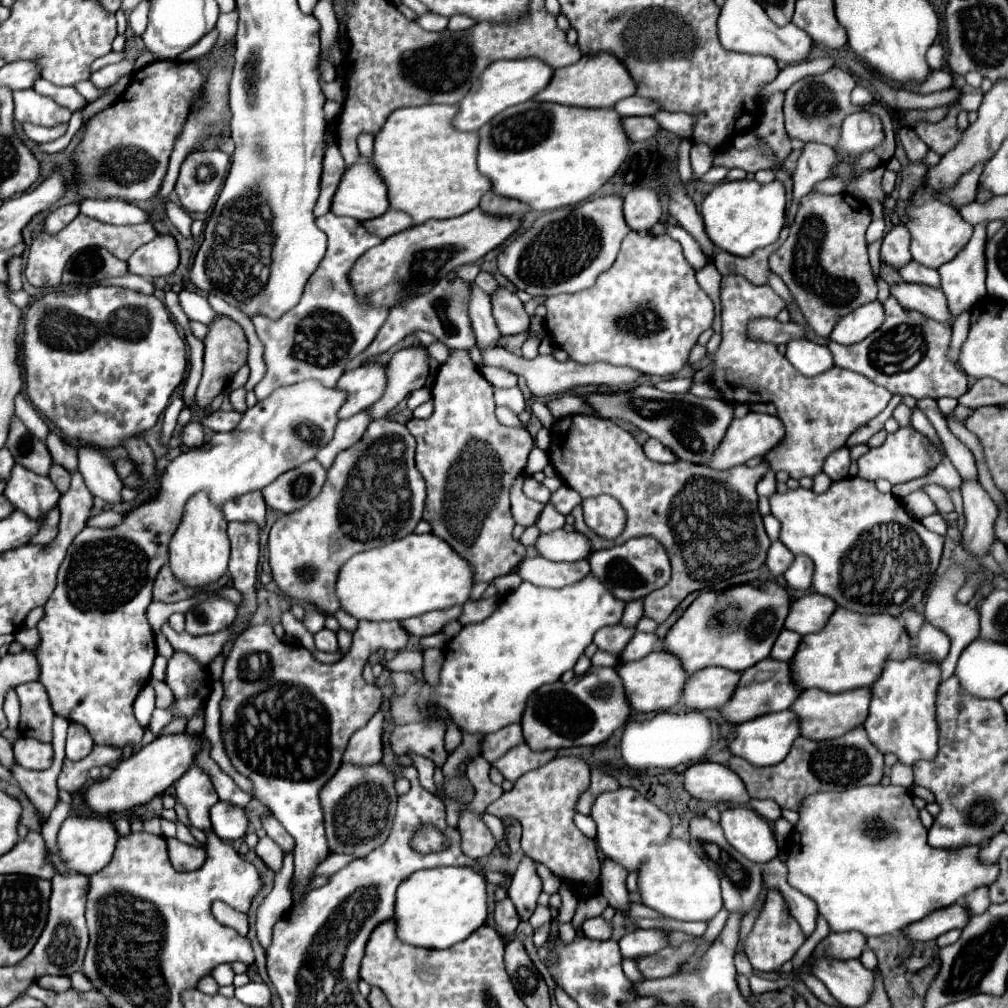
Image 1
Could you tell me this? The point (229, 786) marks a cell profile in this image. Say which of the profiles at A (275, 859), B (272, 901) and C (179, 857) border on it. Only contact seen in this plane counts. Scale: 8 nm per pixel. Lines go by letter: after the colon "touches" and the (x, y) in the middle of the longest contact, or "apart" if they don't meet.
A: apart
B: apart
C: apart

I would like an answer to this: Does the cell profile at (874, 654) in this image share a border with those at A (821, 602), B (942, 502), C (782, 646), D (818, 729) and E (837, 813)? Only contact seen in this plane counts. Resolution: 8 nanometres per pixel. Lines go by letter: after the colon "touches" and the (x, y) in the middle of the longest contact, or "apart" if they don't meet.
A: touches (823, 627)
B: apart
C: touches (797, 648)
D: touches (836, 692)
E: apart

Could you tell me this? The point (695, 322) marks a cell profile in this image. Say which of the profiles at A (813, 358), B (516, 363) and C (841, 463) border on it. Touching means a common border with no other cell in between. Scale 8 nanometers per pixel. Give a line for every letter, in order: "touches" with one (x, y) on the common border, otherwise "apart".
A: apart
B: touches (608, 363)
C: apart

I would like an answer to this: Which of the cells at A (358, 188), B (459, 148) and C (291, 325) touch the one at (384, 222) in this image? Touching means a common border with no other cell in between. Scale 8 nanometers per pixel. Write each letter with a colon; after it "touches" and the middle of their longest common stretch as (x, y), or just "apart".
A: touches (378, 216)
B: touches (405, 212)
C: touches (372, 232)

